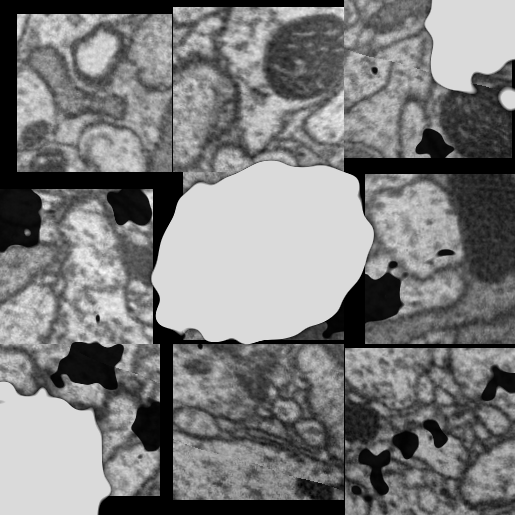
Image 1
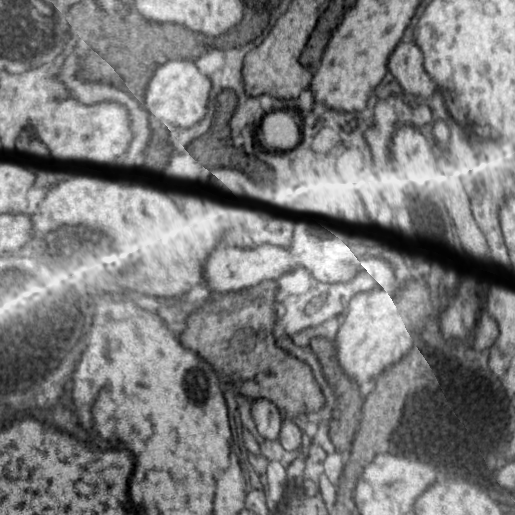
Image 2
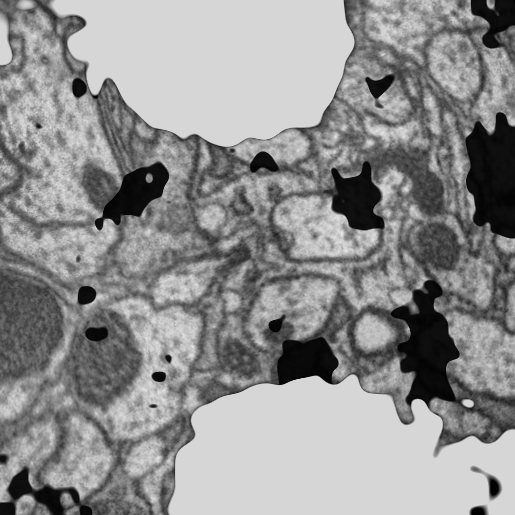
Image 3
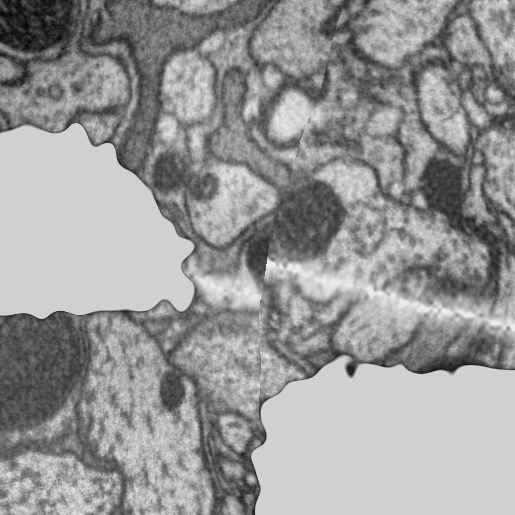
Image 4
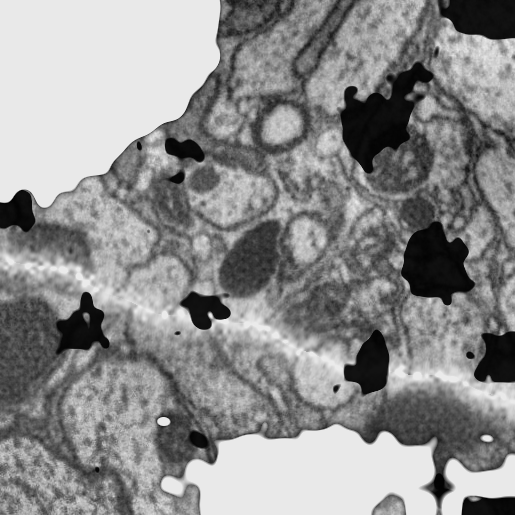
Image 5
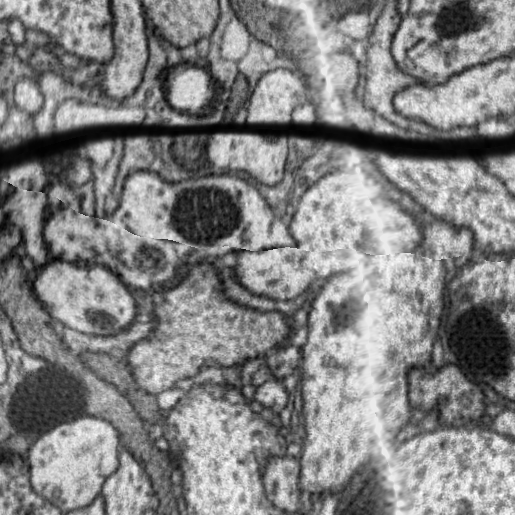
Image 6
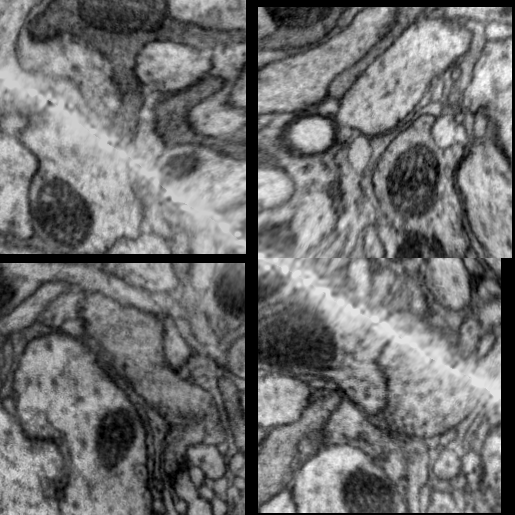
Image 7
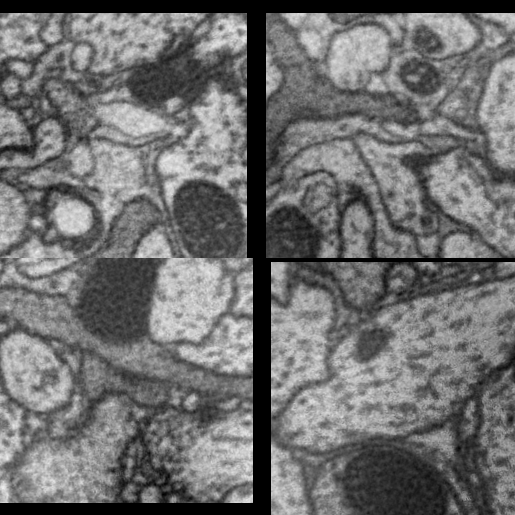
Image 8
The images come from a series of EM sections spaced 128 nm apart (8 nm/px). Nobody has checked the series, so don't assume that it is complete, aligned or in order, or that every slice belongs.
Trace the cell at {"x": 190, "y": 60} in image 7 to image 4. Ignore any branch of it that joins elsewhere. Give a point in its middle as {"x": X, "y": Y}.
{"x": 185, "y": 81}

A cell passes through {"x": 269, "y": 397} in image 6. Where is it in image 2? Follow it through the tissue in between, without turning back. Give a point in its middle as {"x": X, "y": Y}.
{"x": 290, "y": 437}

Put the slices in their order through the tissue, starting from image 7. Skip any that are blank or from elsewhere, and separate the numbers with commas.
7, 5, 3, 2, 4, 1, 8, 6

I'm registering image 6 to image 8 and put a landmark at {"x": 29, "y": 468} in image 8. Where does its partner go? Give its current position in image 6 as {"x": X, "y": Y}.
{"x": 208, "y": 289}

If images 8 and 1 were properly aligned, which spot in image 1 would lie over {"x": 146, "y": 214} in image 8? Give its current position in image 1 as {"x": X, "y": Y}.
{"x": 37, "y": 47}

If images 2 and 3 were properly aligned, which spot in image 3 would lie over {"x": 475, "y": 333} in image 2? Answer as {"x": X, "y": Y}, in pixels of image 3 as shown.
{"x": 362, "y": 63}

